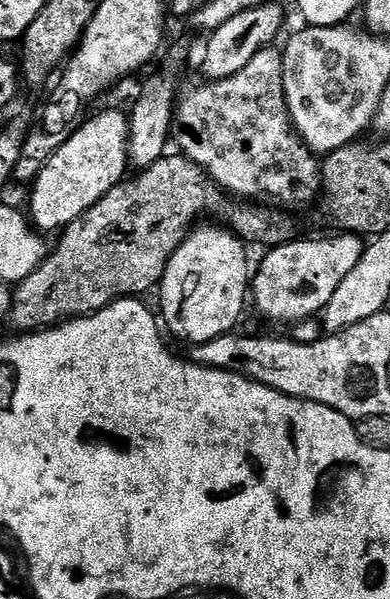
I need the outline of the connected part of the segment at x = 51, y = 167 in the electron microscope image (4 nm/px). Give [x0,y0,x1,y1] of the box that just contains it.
[29,112,130,233]

